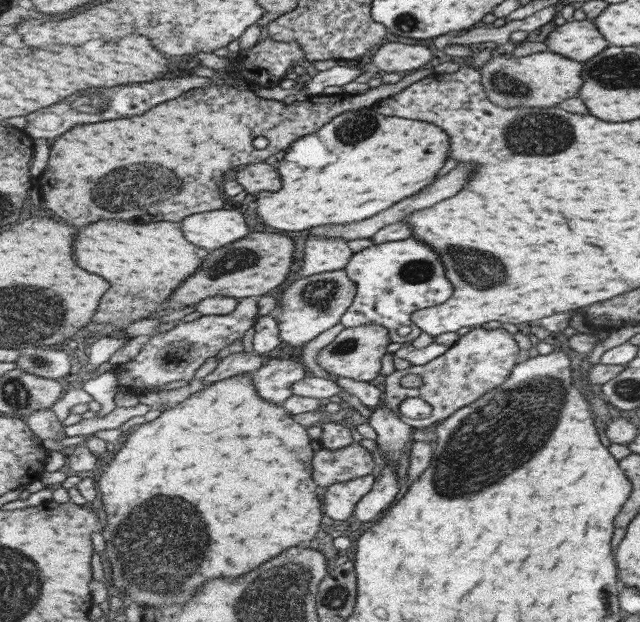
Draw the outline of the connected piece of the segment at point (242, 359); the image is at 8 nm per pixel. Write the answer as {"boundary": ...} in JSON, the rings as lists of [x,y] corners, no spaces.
{"boundary":[[[254,352],[232,353],[223,358],[215,368],[215,370],[205,376],[202,381],[204,384],[218,382],[228,377],[234,377],[237,374],[245,372],[255,372],[266,363],[266,357],[261,357]]]}

